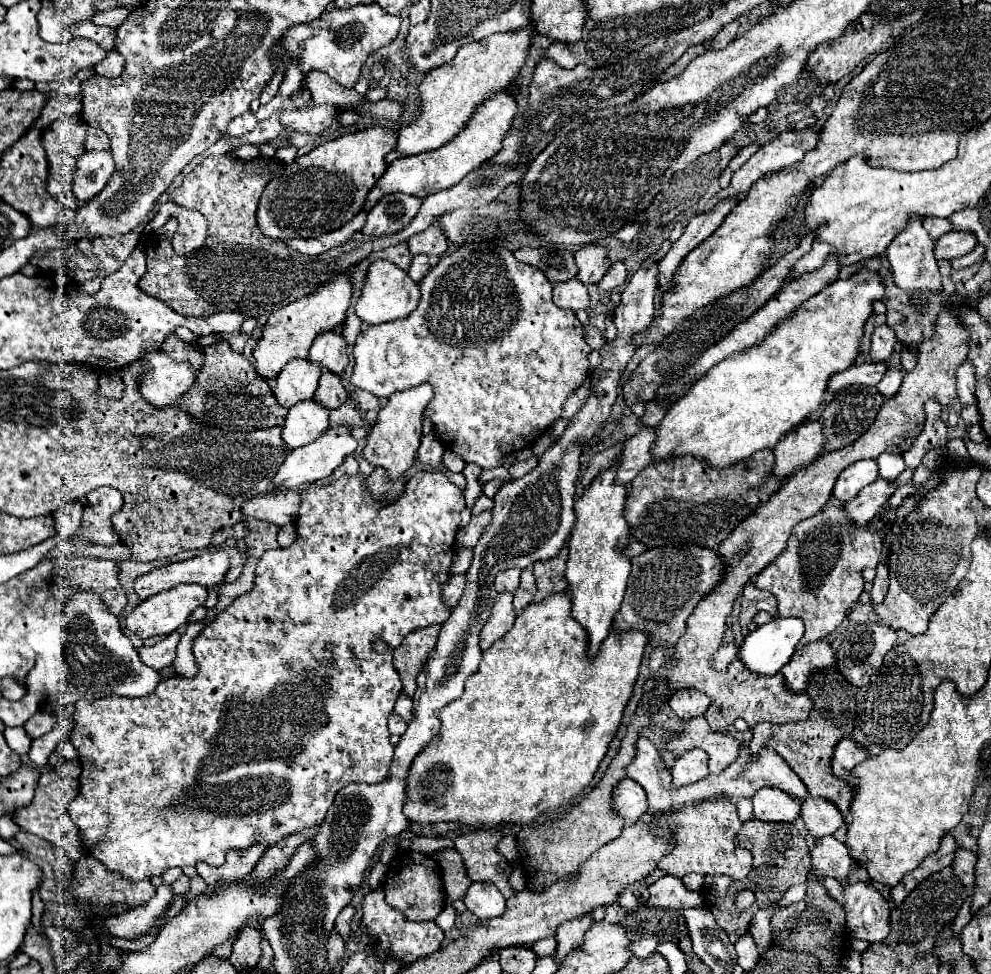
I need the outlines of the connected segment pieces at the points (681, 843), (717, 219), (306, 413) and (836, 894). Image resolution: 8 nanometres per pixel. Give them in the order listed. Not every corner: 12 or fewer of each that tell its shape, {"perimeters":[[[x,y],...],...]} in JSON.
{"perimeters":[[[706,801],[668,817],[676,849],[658,861],[686,873],[750,873],[734,843],[742,823],[732,801]],[[738,197],[716,201],[694,215],[660,261],[660,293],[670,289],[682,259],[710,237]],[[314,399],[290,407],[282,439],[290,449],[314,441],[330,409]],[[826,877],[844,907],[850,937],[888,935],[890,905],[870,883],[842,887]]]}

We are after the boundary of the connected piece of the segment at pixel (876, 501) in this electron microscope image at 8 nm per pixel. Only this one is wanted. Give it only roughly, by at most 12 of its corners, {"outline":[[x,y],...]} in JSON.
{"outline":[[878,477],[844,503],[850,523],[866,525],[896,489]]}

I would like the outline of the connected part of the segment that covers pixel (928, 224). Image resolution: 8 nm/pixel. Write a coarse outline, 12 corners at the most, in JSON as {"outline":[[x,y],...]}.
{"outline":[[934,217],[922,221],[928,235],[936,241],[952,231],[950,221],[934,221]]}

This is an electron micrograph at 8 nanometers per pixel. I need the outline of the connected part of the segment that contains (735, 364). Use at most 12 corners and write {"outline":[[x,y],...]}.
{"outline":[[878,273],[816,293],[712,367],[652,457],[724,469],[776,443],[850,367]]}

